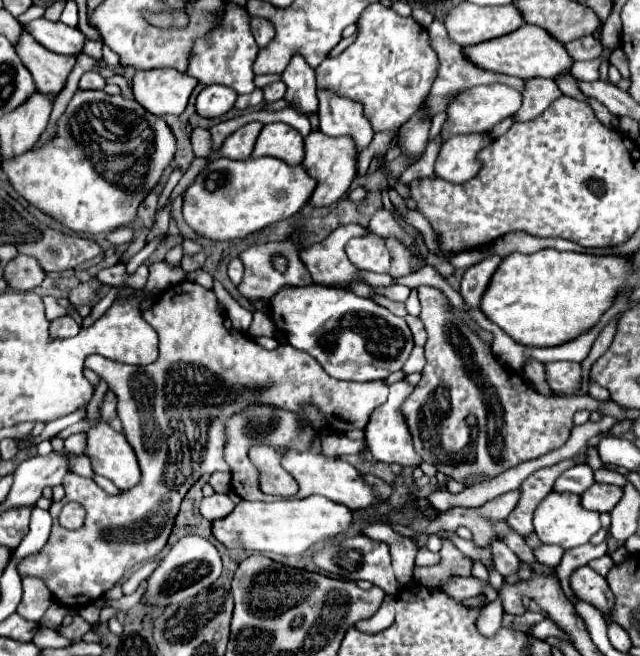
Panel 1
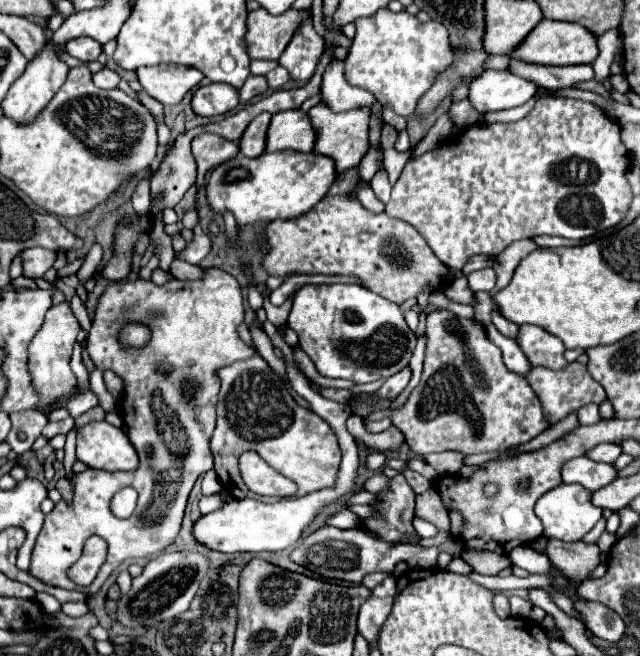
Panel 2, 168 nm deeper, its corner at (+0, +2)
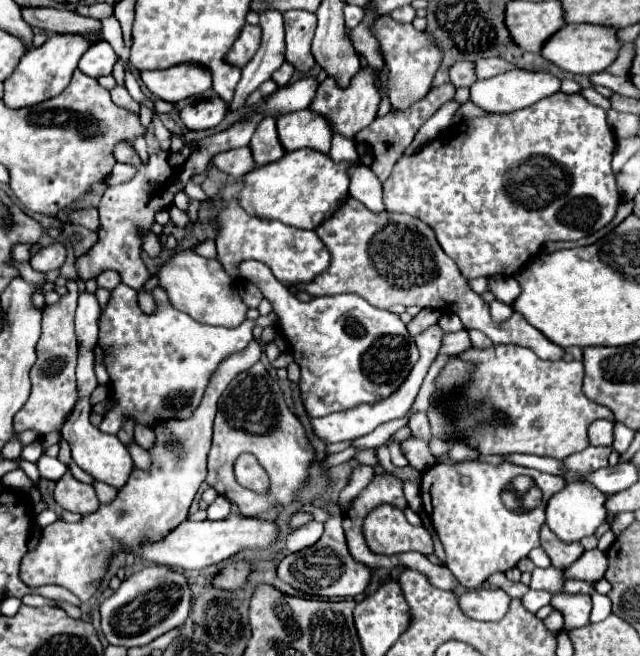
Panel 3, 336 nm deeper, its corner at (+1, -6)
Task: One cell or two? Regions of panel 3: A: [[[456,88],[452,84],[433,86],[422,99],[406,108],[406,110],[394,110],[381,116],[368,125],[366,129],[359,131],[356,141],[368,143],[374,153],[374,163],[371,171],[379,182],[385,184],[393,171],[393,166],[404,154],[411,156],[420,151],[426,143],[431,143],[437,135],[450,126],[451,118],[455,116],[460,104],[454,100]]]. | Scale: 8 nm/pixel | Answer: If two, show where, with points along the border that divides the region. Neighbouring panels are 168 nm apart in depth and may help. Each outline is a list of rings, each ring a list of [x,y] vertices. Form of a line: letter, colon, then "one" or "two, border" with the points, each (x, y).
A: two, border (453, 100), (451, 99), (444, 103), (416, 131), (414, 137), (404, 149), (404, 153)

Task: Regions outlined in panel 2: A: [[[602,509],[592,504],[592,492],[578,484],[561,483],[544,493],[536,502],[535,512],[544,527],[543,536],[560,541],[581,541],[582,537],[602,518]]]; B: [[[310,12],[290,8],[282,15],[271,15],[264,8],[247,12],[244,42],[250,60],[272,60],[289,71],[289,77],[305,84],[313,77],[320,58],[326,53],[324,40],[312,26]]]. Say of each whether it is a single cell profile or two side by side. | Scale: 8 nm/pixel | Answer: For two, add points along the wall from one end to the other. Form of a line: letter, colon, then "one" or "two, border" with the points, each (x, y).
A: one
B: two, border (309, 14), (294, 31), (277, 61)

